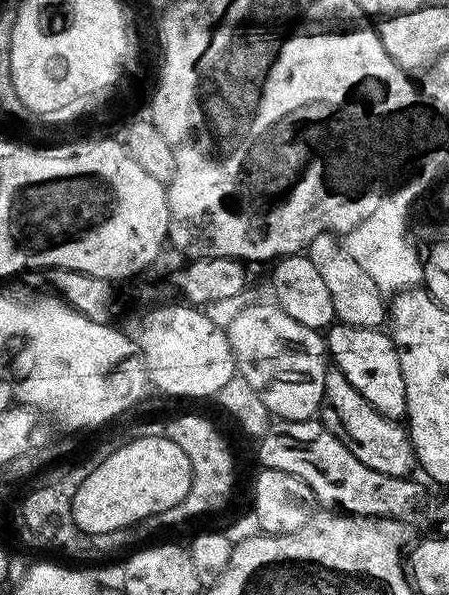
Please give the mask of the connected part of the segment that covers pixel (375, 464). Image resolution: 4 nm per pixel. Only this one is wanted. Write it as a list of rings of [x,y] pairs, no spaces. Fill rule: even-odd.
[[[337,369],[327,370],[324,377],[320,421],[350,450],[352,457],[364,461],[368,469],[403,477],[411,474],[410,466],[413,468],[416,460],[407,428],[401,422],[385,419],[376,413],[376,409],[372,409],[372,405],[368,405],[352,385],[348,385],[344,373]]]

